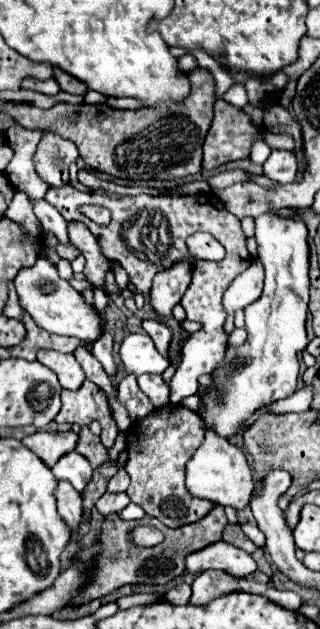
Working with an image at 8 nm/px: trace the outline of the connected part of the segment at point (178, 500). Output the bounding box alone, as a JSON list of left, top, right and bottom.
[125,404,215,528]

